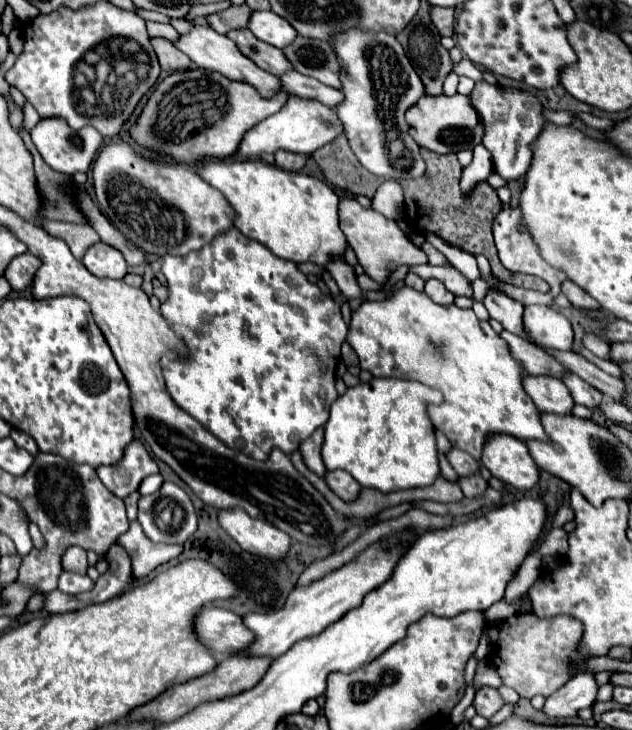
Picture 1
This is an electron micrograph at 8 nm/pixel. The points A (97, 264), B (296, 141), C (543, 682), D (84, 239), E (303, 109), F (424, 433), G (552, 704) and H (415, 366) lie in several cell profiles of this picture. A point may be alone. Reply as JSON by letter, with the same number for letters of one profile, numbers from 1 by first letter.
{"A":1,"B":2,"C":3,"D":4,"E":2,"F":5,"G":6,"H":7}

